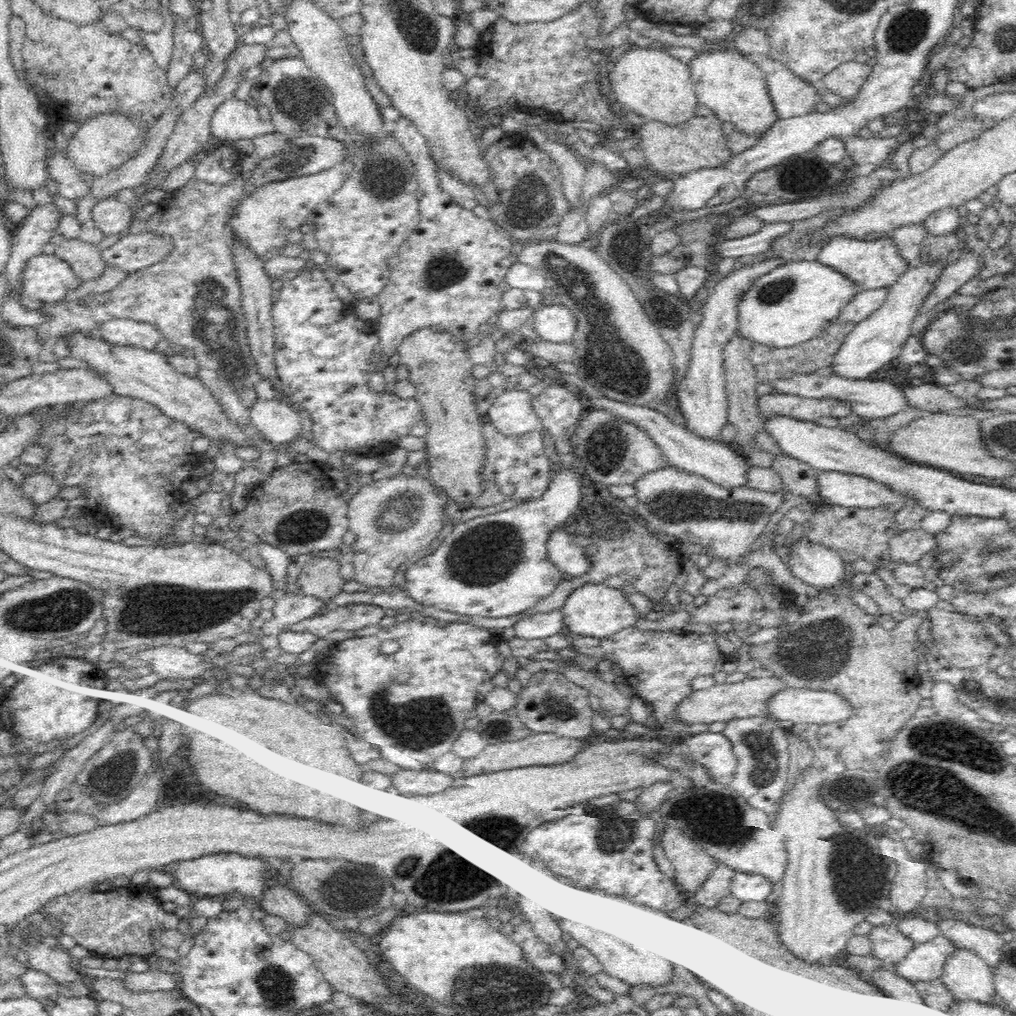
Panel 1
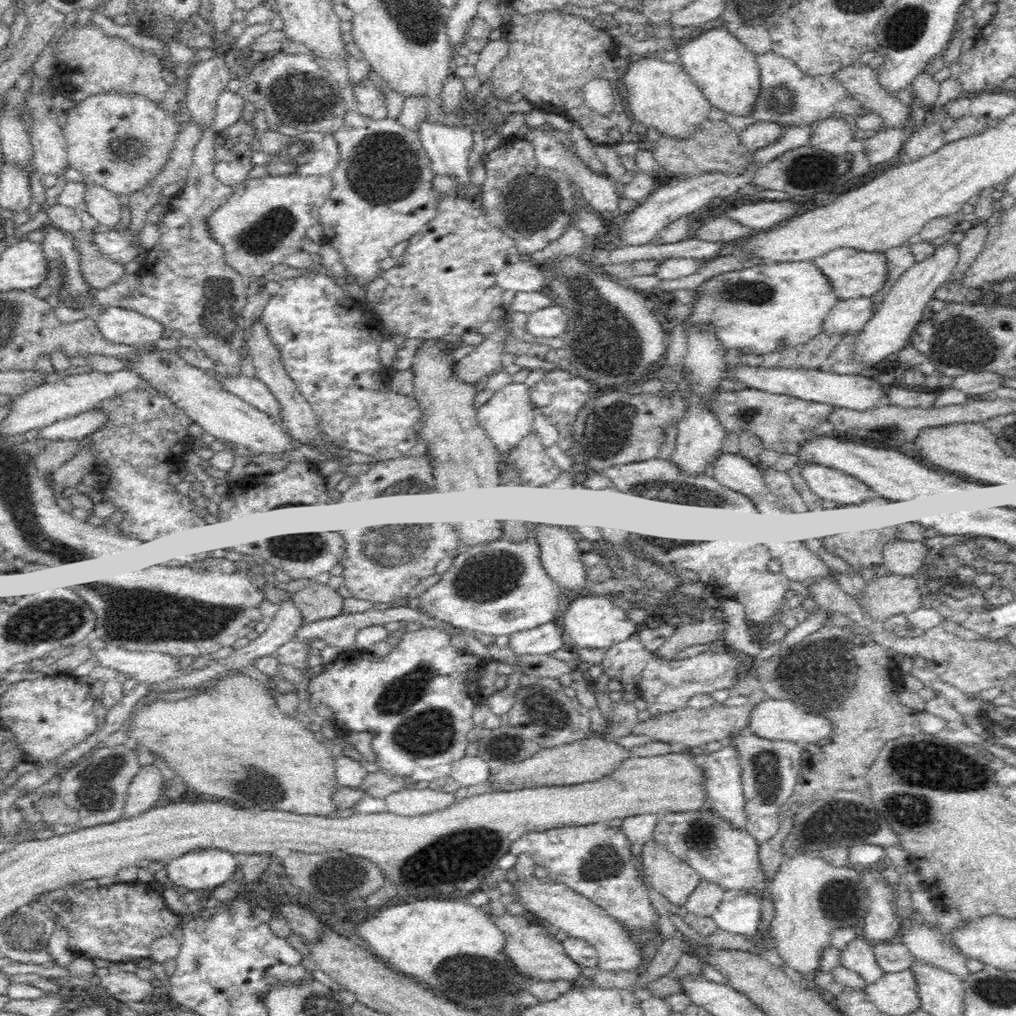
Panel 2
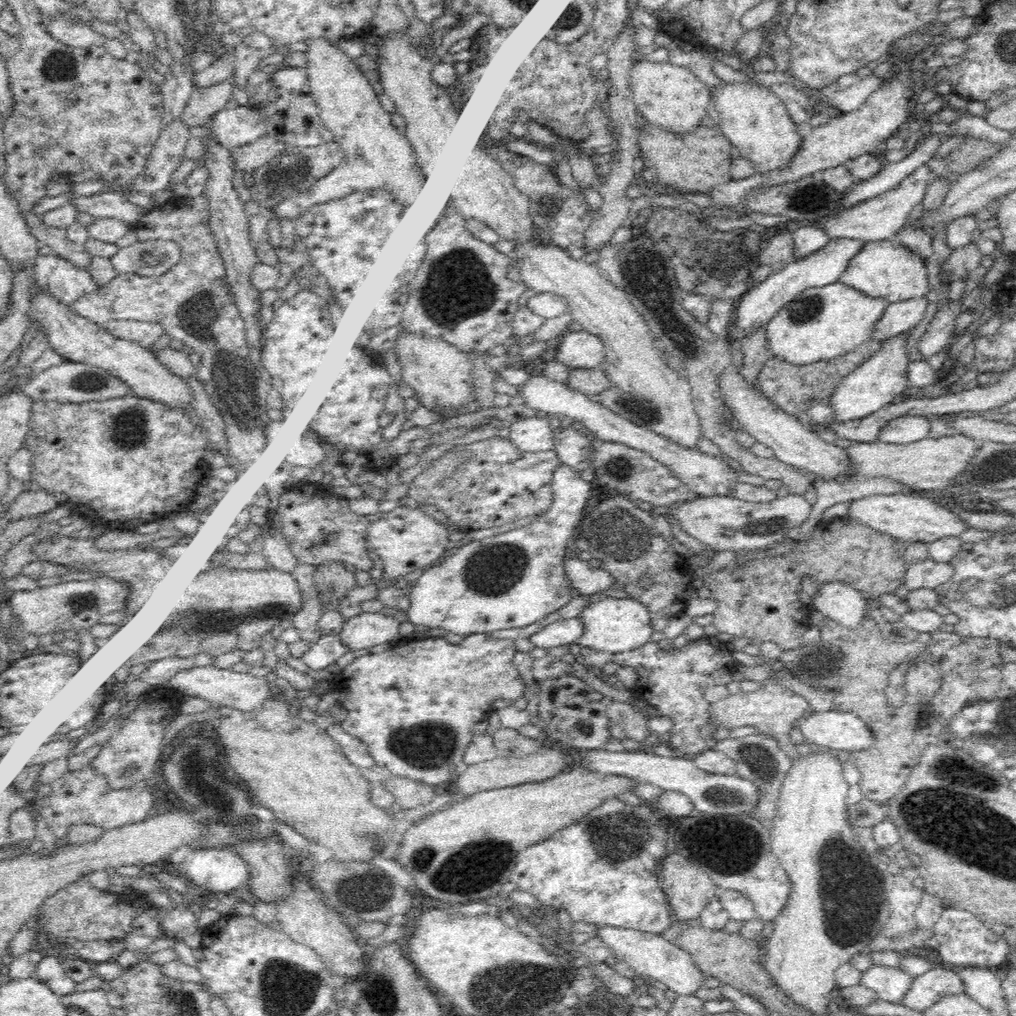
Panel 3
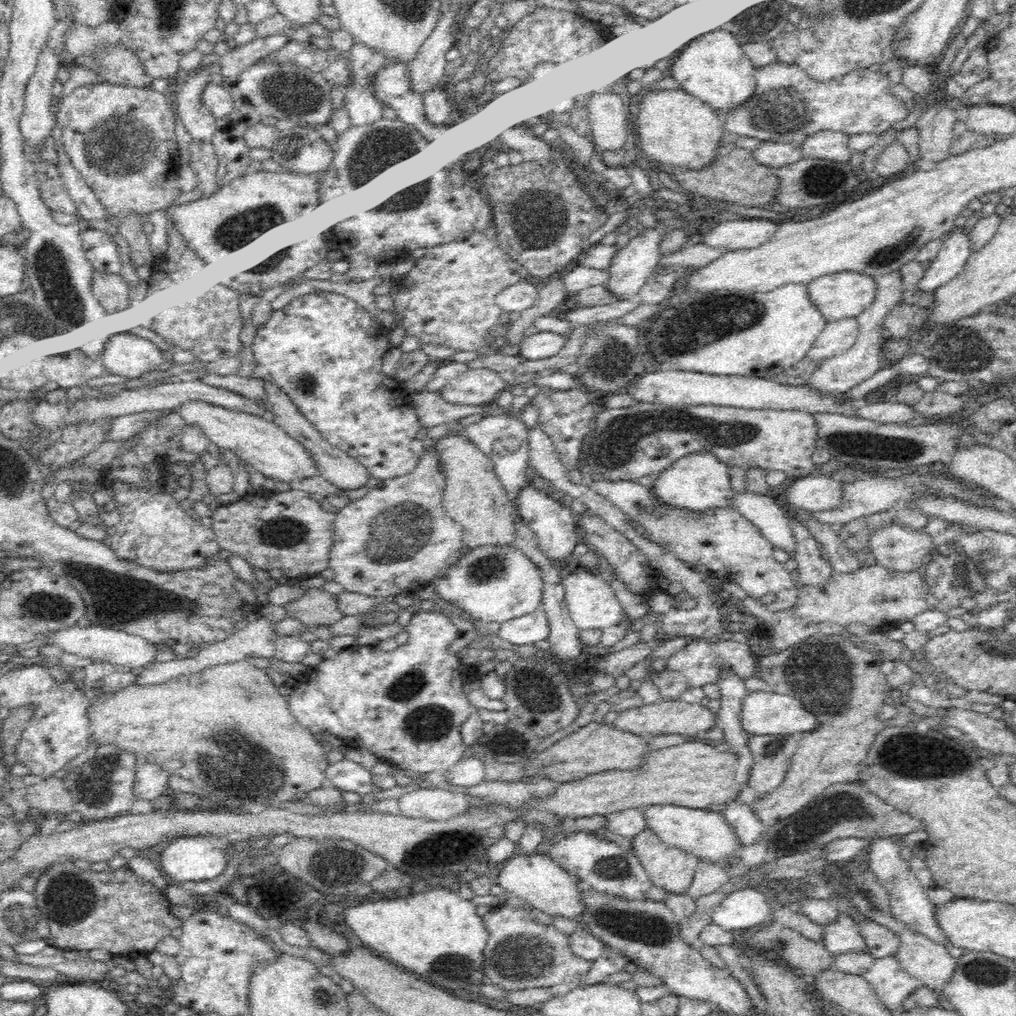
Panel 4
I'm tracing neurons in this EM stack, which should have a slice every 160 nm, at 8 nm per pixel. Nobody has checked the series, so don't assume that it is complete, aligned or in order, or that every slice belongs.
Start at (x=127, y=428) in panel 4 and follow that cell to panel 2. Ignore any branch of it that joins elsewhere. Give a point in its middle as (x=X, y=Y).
(x=79, y=427)

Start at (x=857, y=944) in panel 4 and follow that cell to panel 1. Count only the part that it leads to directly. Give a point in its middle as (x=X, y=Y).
(x=888, y=944)

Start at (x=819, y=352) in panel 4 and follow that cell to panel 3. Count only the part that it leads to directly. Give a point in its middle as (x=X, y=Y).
(x=900, y=319)

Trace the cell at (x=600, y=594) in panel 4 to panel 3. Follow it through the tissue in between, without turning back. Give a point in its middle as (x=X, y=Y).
(x=616, y=626)

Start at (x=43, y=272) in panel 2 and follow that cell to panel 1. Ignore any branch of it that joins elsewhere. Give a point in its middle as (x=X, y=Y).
(x=48, y=281)

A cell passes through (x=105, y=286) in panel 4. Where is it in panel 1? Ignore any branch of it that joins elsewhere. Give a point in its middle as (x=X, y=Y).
(x=88, y=262)

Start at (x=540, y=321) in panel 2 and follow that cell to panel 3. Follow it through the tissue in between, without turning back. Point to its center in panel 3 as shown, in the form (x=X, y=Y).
(x=581, y=350)

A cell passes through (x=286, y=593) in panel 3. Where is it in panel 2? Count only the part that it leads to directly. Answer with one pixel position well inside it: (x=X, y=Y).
(x=196, y=610)

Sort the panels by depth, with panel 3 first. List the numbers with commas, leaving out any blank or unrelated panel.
3, 1, 2, 4

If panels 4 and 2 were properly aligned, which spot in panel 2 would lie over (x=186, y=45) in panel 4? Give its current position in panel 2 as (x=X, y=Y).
(x=190, y=46)

